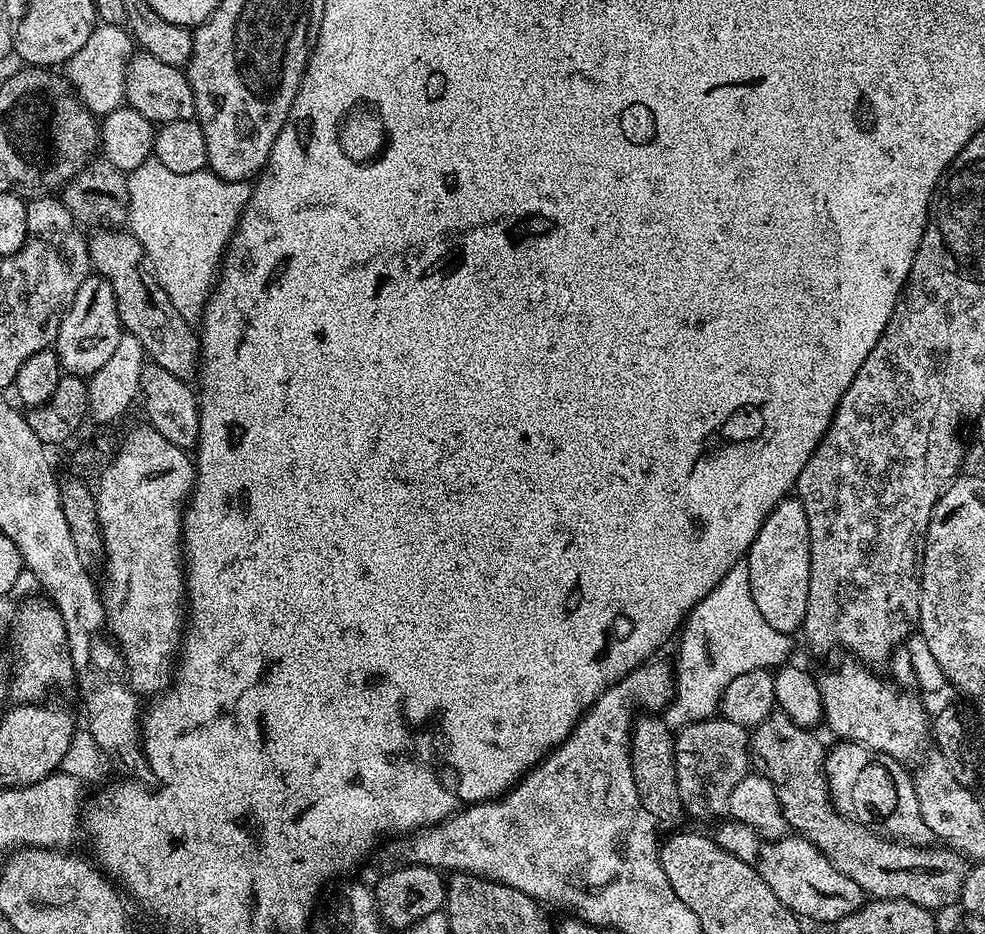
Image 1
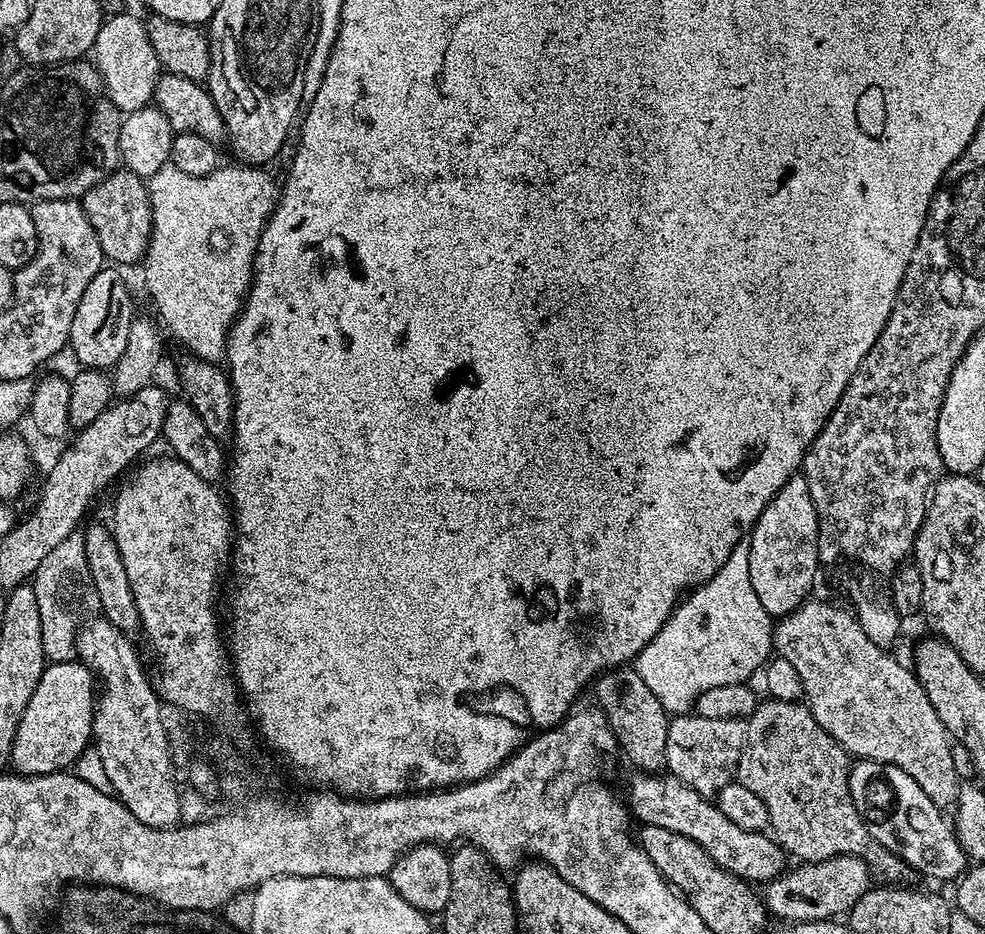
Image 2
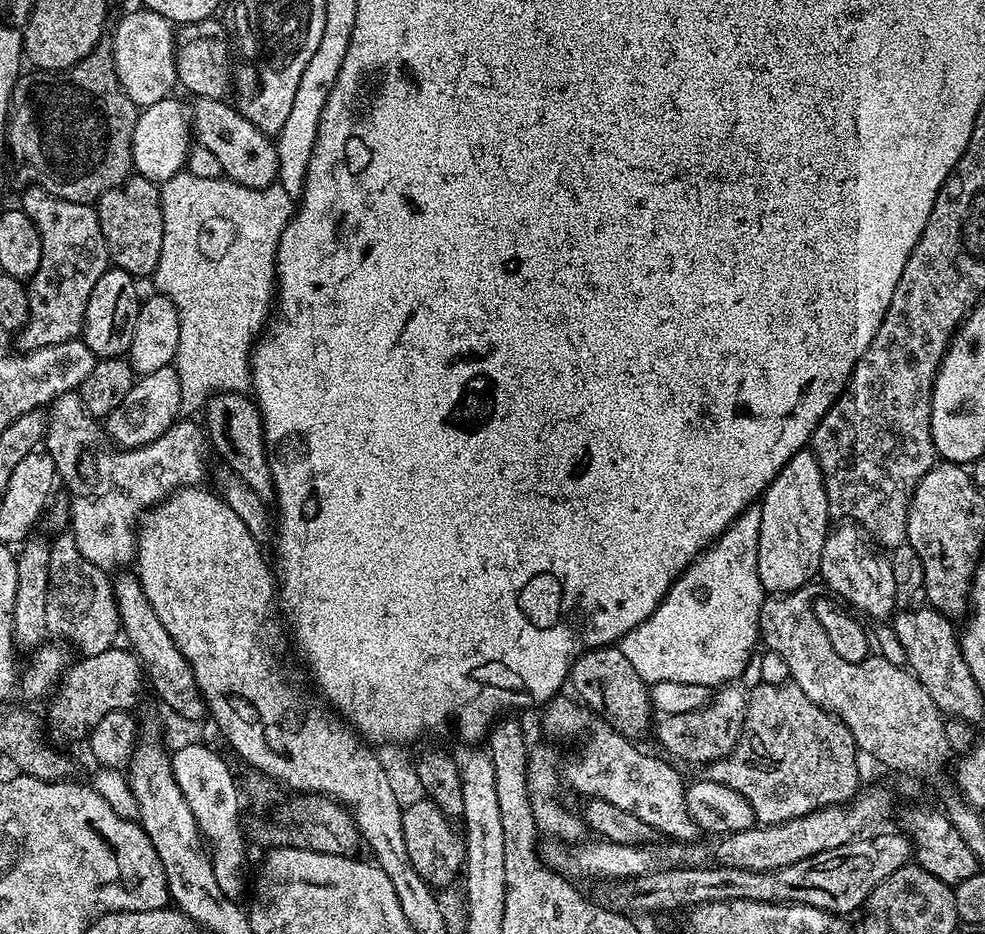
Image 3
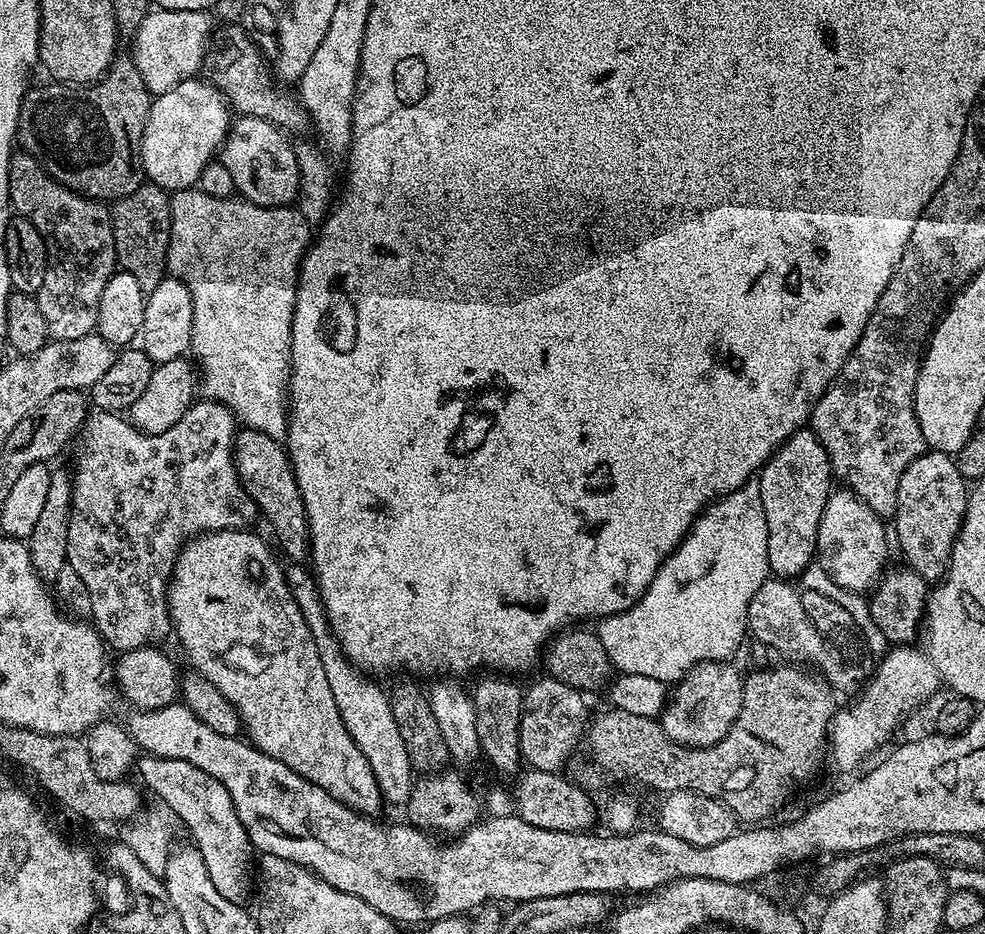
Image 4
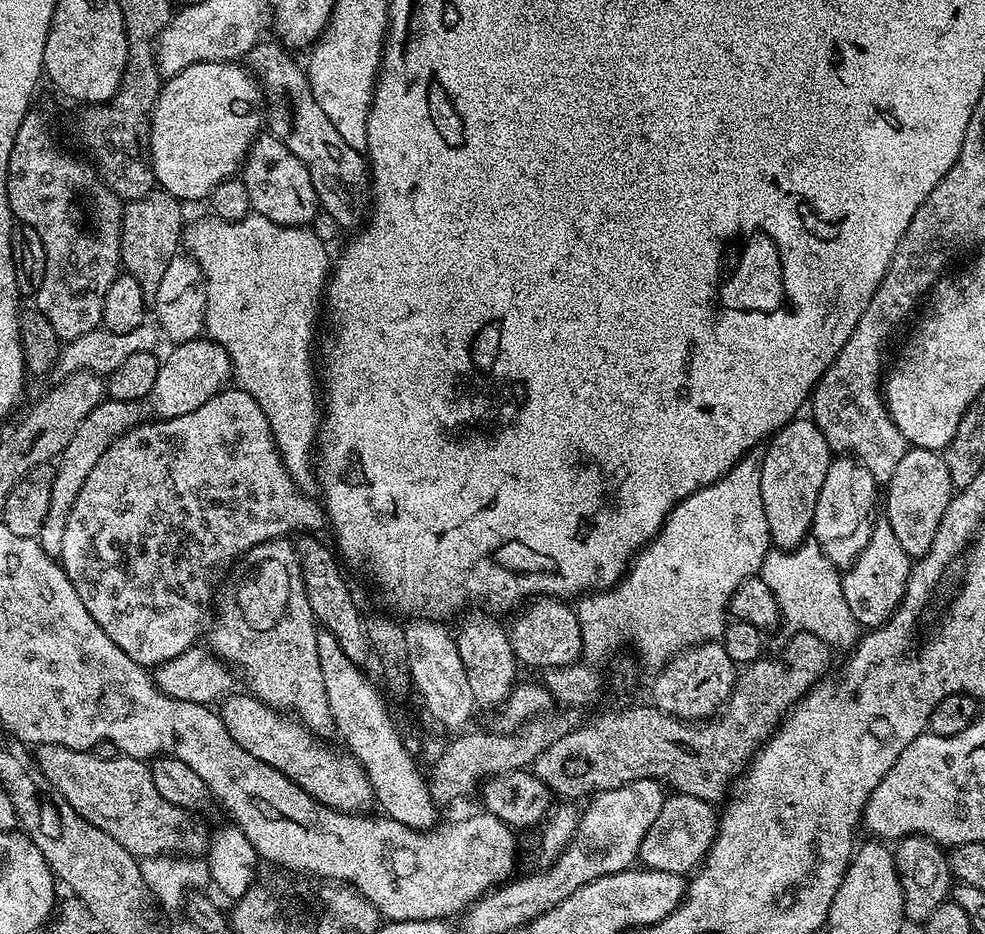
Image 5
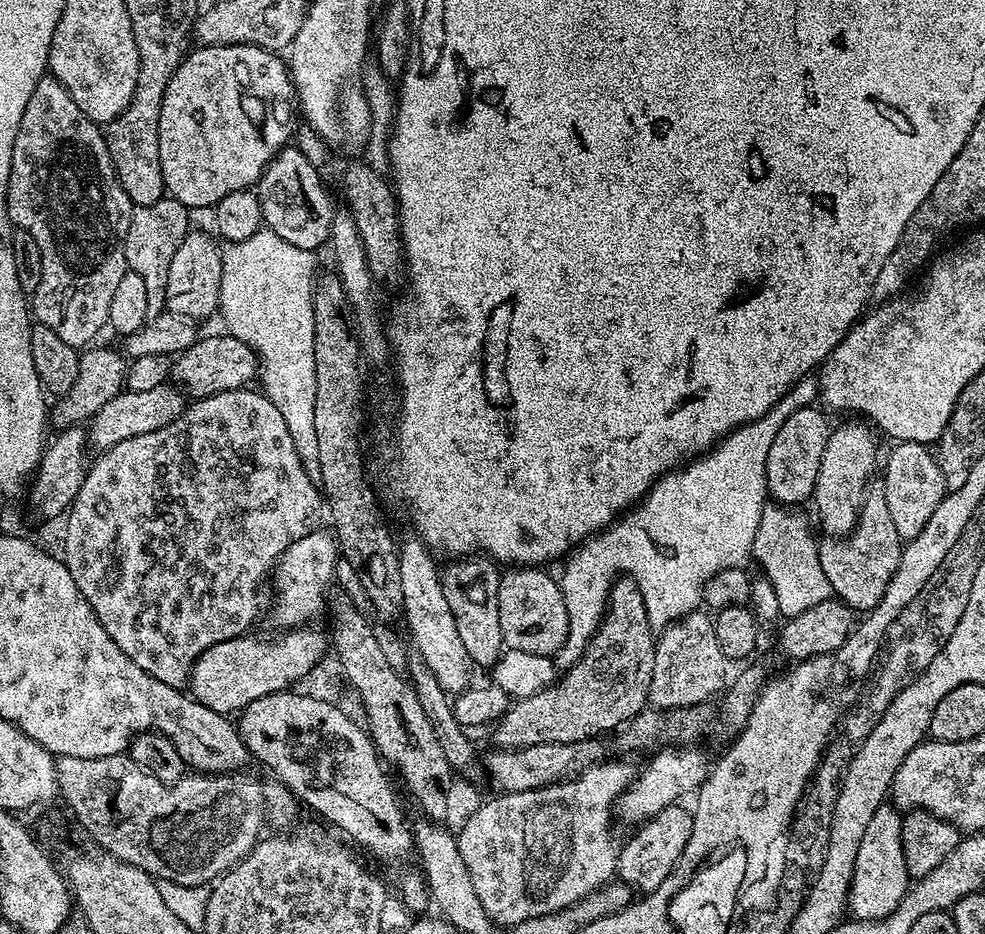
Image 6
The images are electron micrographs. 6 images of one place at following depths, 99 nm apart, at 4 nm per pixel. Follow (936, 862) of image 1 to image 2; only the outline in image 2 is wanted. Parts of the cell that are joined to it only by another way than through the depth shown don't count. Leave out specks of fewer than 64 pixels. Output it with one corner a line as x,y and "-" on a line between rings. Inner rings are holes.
764,698
757,703
755,710
746,720
748,736
744,740
744,749
736,767
735,779
746,790
758,794
762,802
766,802
768,811
768,828
774,833
775,839
782,845
785,853
792,852
804,862
825,860
835,856
863,856
869,873
876,876
881,885
896,886
910,873
909,865
905,864
895,851
883,848
880,844
868,841
868,828
865,817
856,809
856,803
848,792
848,769
850,757
843,746
812,716
812,711
803,703
780,701

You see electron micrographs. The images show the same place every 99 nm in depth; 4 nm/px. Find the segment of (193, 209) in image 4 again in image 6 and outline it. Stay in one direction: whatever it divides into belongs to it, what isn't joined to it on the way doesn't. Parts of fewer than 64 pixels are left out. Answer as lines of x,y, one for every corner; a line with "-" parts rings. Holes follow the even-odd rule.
261,227
250,238
242,242
228,242
220,253
222,258
222,282
220,283
219,319
224,319
227,335
246,342
258,357
258,384
265,396
274,402
274,406
286,421
286,430
294,438
294,450
314,481
322,478
318,466
318,437
314,431
314,393
318,381
314,379
314,302
312,301
312,283
318,275
316,252
304,250
278,238
274,230

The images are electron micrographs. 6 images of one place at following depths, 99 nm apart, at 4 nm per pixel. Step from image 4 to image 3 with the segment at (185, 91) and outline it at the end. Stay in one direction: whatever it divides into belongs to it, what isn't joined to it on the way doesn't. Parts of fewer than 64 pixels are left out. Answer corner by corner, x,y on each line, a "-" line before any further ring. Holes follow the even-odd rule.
176,98
154,102
154,106
143,109
137,115
132,143
132,166
147,180
163,182
185,171
188,149
193,143
194,133
190,127
190,116

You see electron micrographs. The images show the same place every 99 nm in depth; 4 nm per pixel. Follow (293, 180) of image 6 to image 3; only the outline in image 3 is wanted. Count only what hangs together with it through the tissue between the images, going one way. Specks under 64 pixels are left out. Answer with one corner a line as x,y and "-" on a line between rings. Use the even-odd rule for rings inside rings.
195,97
190,104
190,127
195,143
206,146
222,162
224,176
251,188
268,188
277,183
279,156
277,141
266,135
250,118
246,118
227,99

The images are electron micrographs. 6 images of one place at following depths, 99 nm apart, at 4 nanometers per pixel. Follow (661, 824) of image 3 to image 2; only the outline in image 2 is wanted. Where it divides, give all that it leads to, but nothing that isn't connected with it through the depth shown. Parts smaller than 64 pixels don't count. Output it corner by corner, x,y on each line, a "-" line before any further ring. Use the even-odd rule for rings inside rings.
637,771
636,777
628,784
630,812
640,819
641,825
656,824
665,827
674,834
685,835
693,839
698,846
706,850
718,867
724,868
733,875
747,882
767,882
785,871
786,853
771,835
763,831
751,832
736,823
730,822
726,814
711,799
699,796
686,782
671,774
652,775
-
632,799
632,804
631,800
-
768,835
768,836
764,836

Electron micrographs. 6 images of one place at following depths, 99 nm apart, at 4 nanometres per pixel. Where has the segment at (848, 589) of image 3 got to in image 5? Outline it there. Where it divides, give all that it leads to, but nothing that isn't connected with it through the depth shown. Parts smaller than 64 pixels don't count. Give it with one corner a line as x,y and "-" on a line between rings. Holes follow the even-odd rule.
850,456
835,457
827,468
821,493
814,508
811,537
824,556
840,570
854,563
858,554
866,548
875,524
874,504
878,485
873,475

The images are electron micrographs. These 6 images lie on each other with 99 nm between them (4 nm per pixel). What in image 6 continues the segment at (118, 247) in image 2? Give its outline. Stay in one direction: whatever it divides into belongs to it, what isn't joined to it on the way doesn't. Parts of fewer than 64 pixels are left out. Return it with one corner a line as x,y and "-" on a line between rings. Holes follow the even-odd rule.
171,198
150,202
148,206
137,204
130,214
130,230
126,230
124,253
128,271
138,274
146,285
146,314
149,321
166,312
166,274
170,274
170,262
178,246
182,246
182,238
186,238
190,231
188,216
189,208

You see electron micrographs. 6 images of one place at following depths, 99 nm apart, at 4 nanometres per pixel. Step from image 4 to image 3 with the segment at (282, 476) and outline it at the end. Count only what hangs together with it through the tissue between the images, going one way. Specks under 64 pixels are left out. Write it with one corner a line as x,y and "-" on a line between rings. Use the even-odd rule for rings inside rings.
218,392
210,397
202,409
203,427
206,429
206,440
221,456
223,467
234,470
258,498
271,501
276,494
272,481
270,452
264,442
264,423
260,417
255,399
242,392

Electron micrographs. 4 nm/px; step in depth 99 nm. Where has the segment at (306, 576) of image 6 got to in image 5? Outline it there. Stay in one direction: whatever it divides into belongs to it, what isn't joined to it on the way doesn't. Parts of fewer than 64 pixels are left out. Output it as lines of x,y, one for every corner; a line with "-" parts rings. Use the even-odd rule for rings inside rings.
281,538
254,546
240,557
235,567
231,569
231,572
232,577
225,582
224,589
222,589
221,592
219,589
218,592
218,604
220,600
220,628
209,627
207,629
207,647
210,649
212,655
217,656
218,659
223,660
224,663
229,666
235,666
238,672
238,667
240,667
240,672
244,675
244,684
248,687
245,689
247,689
251,695
256,696
263,704
270,705
281,714
291,714
295,719
299,720
309,732
321,738
328,738
328,735
331,737
334,729
332,727
332,715
330,714
330,702
326,702
326,685
322,683
322,666
318,666
318,640
316,638
318,625
310,610
310,602
306,598
306,586
304,585
304,579
300,573
300,560
296,556
296,549
293,541
288,538

